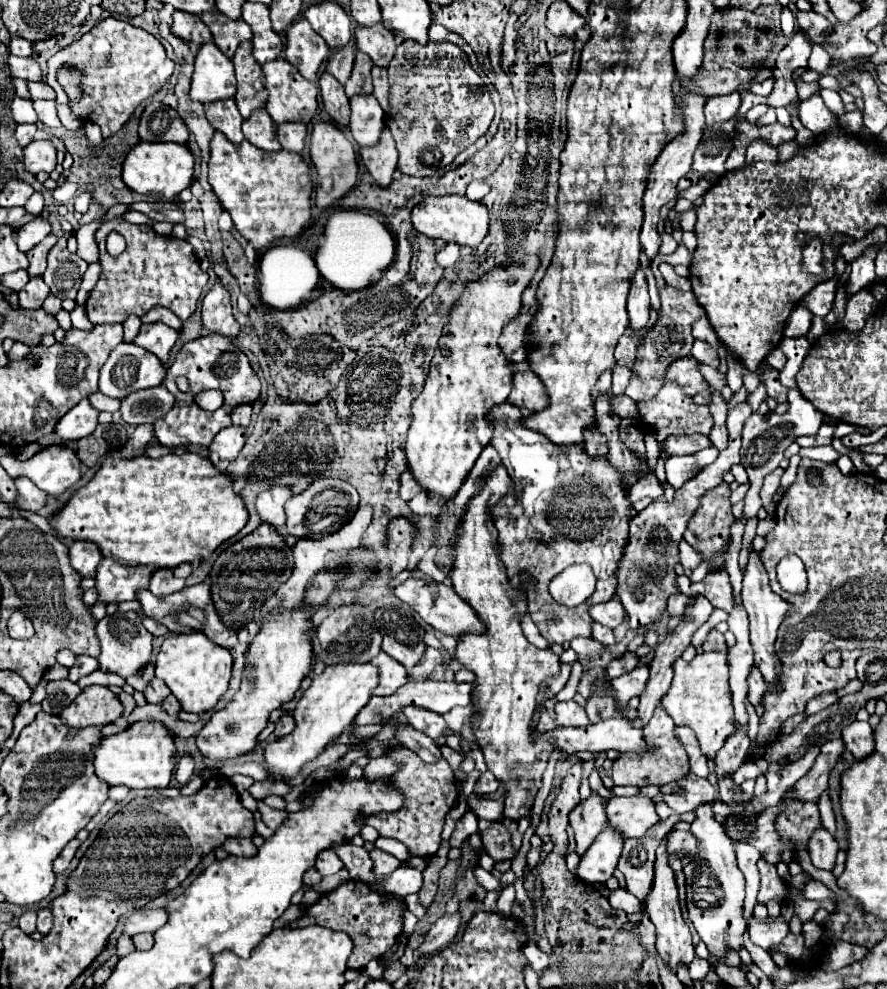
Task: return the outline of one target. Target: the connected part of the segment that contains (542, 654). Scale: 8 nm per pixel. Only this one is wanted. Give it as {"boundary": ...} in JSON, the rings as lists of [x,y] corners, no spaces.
{"boundary":[[[497,465],[481,481],[483,483],[479,493],[467,503],[455,537],[451,539],[449,555],[453,559],[453,569],[449,577],[455,593],[467,601],[467,605],[471,605],[477,617],[485,623],[487,631],[481,635],[461,635],[455,659],[465,669],[475,673],[471,703],[477,713],[471,717],[471,729],[483,751],[487,769],[505,787],[507,797],[503,819],[519,821],[531,809],[555,745],[559,747],[561,755],[609,749],[615,749],[619,753],[643,753],[647,747],[643,743],[643,733],[639,729],[633,729],[631,723],[619,715],[589,727],[569,727],[567,731],[539,733],[537,727],[533,727],[533,715],[543,711],[543,705],[537,701],[541,687],[547,677],[559,675],[561,661],[551,649],[539,649],[531,645],[521,631],[521,619],[527,613],[525,589],[527,585],[535,585],[535,579],[529,573],[519,573],[521,587],[511,587],[503,561],[499,559],[499,535],[491,519],[491,507],[511,491],[511,477],[503,465]]]}

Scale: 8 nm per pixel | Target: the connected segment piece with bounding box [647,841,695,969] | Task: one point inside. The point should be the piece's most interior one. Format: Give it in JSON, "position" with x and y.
{"position":[674,942]}

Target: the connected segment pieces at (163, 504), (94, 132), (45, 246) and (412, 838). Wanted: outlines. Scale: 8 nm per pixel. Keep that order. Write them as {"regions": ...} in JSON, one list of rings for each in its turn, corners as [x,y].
{"regions":[[[[169,453],[159,459],[107,457],[93,479],[71,495],[71,499],[59,509],[59,515],[55,515],[55,519],[49,519],[49,525],[63,543],[95,543],[103,557],[115,559],[125,565],[151,565],[155,569],[173,569],[181,563],[209,559],[211,553],[223,541],[237,535],[245,527],[245,523],[247,509],[241,497],[233,491],[229,477],[221,475],[209,459],[195,453]]],[[[85,123],[85,135],[87,135],[87,143],[89,147],[95,147],[97,143],[101,143],[101,129],[95,127],[93,123]]],[[[49,233],[41,243],[37,243],[37,245],[27,253],[27,257],[29,257],[29,269],[27,269],[27,271],[29,271],[31,277],[45,273],[47,253],[49,253],[49,249],[55,245],[55,241],[57,241],[57,237],[55,237],[53,233]]],[[[399,745],[389,747],[385,751],[385,757],[395,759],[395,763],[399,765],[399,771],[393,777],[389,777],[389,783],[393,787],[399,787],[399,791],[403,791],[403,807],[401,811],[369,815],[367,819],[359,819],[359,823],[375,827],[381,837],[391,837],[401,841],[407,847],[411,857],[423,857],[423,859],[433,857],[441,845],[445,815],[449,813],[449,809],[455,805],[459,797],[453,769],[449,767],[445,757],[439,757],[435,763],[423,763],[413,751]]]]}

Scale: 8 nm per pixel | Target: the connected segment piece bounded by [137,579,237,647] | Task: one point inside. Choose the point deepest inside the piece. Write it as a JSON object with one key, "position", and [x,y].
{"position":[191,610]}

